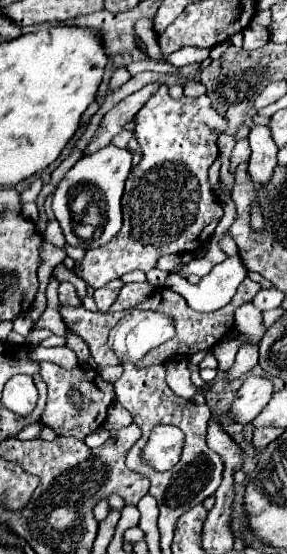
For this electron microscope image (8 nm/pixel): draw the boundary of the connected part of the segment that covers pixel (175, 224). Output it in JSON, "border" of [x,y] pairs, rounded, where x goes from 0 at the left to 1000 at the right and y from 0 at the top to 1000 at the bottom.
{"border":[[[554,153],[554,164],[540,164],[540,171],[526,171],[526,179],[491,193],[484,208],[470,208],[470,215],[463,215],[477,255],[498,269],[498,287],[477,301],[456,305],[456,312],[449,312],[456,323],[443,323],[443,330],[436,330],[436,348],[422,359],[429,410],[422,410],[415,424],[401,424],[387,431],[387,439],[359,442],[345,449],[303,453],[303,460],[282,475],[275,496],[331,522],[345,522],[366,511],[415,504],[422,496],[470,489],[470,486],[491,486],[512,493],[561,460],[679,457],[679,453],[707,449],[728,424],[749,417],[756,403],[777,392],[777,374],[728,338],[721,309],[763,280],[756,251],[763,251],[763,240],[791,236],[798,218],[784,208],[763,208],[735,193],[735,182],[721,179],[721,171],[714,171],[714,179],[603,182],[589,175],[582,161],[589,161],[582,153]]]}

